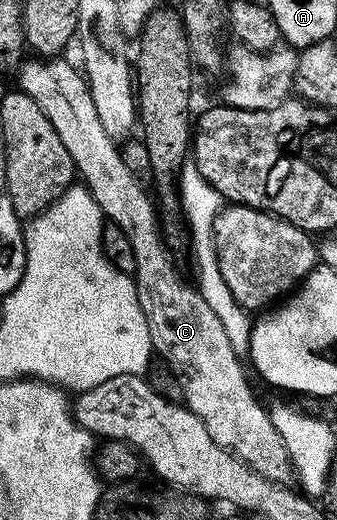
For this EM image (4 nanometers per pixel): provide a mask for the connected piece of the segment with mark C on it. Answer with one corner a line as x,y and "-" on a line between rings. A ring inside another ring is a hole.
25,60
21,63
20,89
31,95
35,104
39,104
39,108
43,108
55,132
59,132
59,140
63,140
76,173
80,177
81,174
85,177
83,185
99,204
102,215
108,221
119,224
119,228
123,228
123,233
127,235
127,240
131,240
131,252
135,252
135,281
137,281
135,297
139,300
141,314
145,317
144,333
147,335
148,345
152,349
154,346
157,349
156,357
168,363
173,370
185,390
184,405
189,407
192,414
199,416
199,420
203,420
211,440
215,440
219,448
228,450
230,454
235,455
241,462
247,463
264,478
282,484
288,483
290,481
288,478
291,478
291,467
289,453
283,444
283,436
279,436
275,424
271,424
268,409
264,405
261,407
256,392
249,387
249,378
241,367
242,355
233,347
231,340
227,340
227,332
223,328
223,323
219,321
219,316
215,316
211,304
207,304
207,300
192,281
184,282
181,279
181,274
173,263
174,255
161,237
158,207
151,194
149,199
149,194
145,191
148,189
133,175
131,168
127,168
118,143
111,136
107,136
107,131
103,129
99,112
95,112
95,100
91,100
89,83
86,82
84,73
76,65
73,67
71,63
61,62
62,60
35,61
37,62

